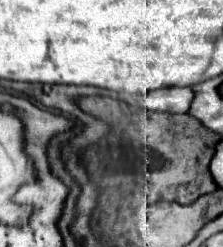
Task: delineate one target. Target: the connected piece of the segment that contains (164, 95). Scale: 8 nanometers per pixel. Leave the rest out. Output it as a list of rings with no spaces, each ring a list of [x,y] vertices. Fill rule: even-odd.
[[[162,88],[142,96],[142,106],[158,112],[188,112],[194,100],[192,88]]]

